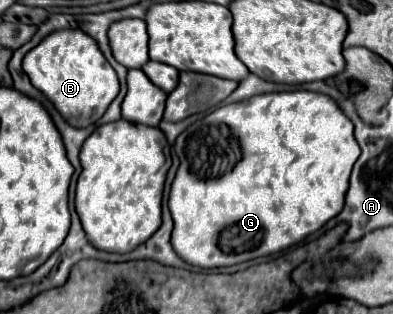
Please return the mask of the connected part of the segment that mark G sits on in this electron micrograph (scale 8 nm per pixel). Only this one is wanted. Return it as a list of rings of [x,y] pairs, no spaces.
[[[288,91],[288,93],[264,93],[254,95],[250,99],[244,99],[240,103],[218,107],[216,111],[208,113],[200,121],[192,123],[186,131],[182,131],[176,139],[176,153],[180,157],[180,167],[176,171],[176,177],[172,181],[168,207],[174,219],[174,231],[172,231],[172,245],[174,251],[190,265],[214,269],[214,267],[226,267],[236,265],[242,261],[250,261],[256,257],[266,257],[278,251],[284,251],[300,241],[304,241],[310,233],[318,231],[322,225],[326,225],[332,217],[336,217],[344,207],[344,195],[348,191],[348,177],[352,171],[352,165],[356,163],[360,155],[360,147],[354,139],[354,125],[344,115],[344,111],[338,107],[338,103],[322,93],[314,91]]]

